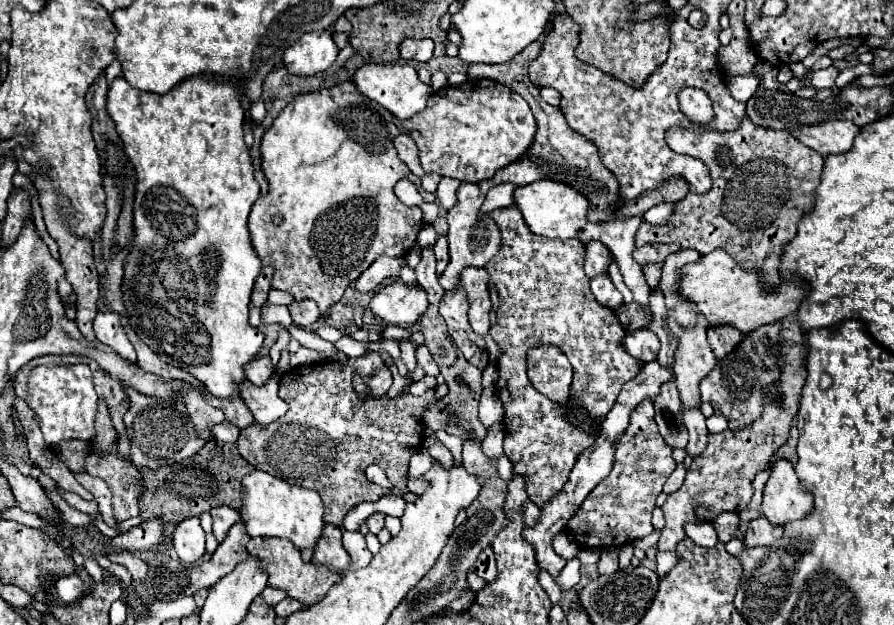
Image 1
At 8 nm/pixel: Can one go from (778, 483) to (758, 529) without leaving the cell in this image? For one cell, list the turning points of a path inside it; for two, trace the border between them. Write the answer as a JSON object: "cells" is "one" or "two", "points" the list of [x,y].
{"cells":"two","points":[[762,515],[766,516],[766,519],[769,520],[769,522],[773,526],[784,527]]}

